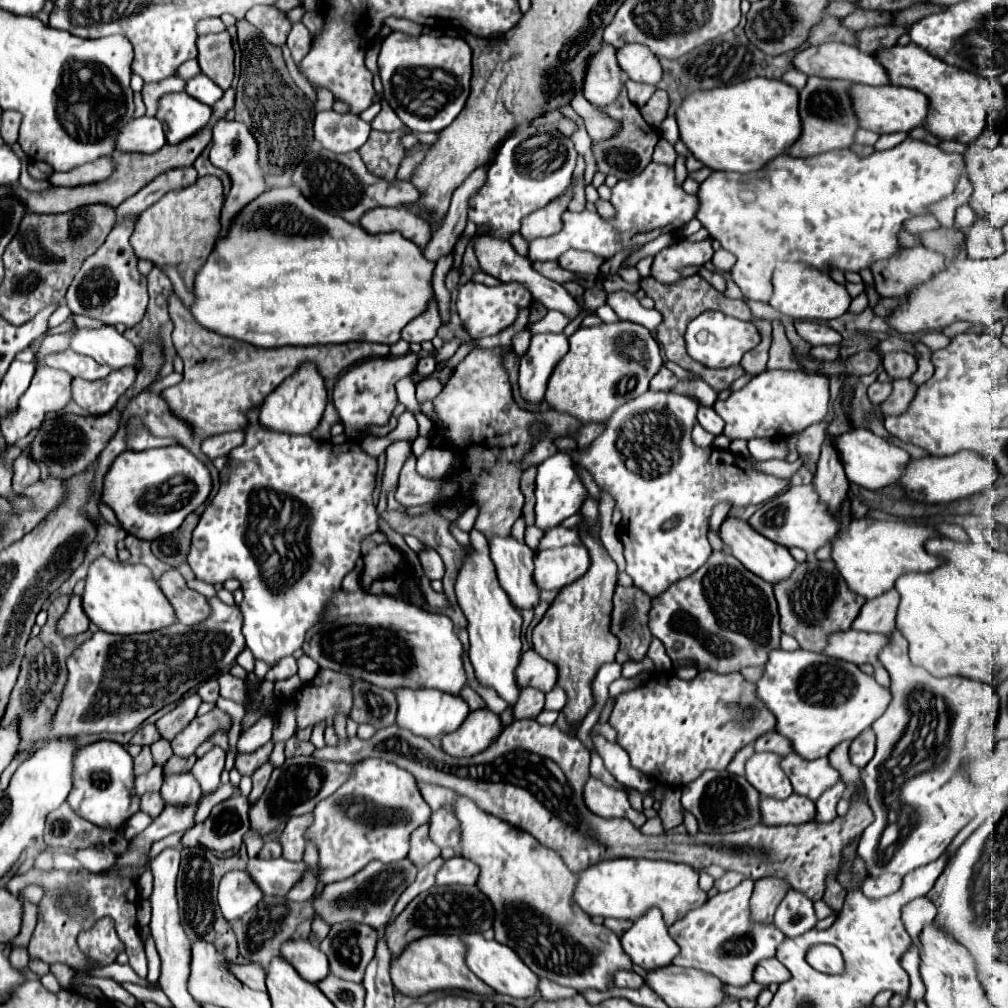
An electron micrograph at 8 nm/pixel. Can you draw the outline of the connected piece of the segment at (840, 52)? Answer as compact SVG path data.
M823 43L817 47L805 47L795 55L793 65L807 75L817 75L825 79L847 79L861 85L889 85L889 75L885 67L873 55L865 55L857 51L857 47L845 43Z

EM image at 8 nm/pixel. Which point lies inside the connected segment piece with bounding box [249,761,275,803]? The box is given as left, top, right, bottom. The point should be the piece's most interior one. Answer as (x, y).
(261, 776)

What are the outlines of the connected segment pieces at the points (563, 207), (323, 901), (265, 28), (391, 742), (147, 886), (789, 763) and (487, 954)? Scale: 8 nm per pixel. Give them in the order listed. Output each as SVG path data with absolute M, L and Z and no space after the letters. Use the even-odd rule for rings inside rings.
M575 179L563 195L553 199L547 207L525 217L525 223L521 223L521 231L519 231L523 235L523 239L533 241L537 237L549 237L549 235L555 235L561 231L561 227L563 227L561 215L567 211L569 201L573 199L573 187L575 187Z
M403 859L401 863L389 863L389 865L373 861L357 875L345 881L325 885L325 889L313 899L315 915L321 917L329 927L351 921L351 923L365 923L373 929L381 929L389 923L391 911L399 895L409 887L409 883L413 883L415 875L417 875L417 867L413 867L413 863L409 863L407 859Z
M257 5L251 7L245 15L249 23L253 23L265 39L269 39L273 45L283 45L287 39L287 33L291 29L291 21L285 11L277 9L275 5Z
M521 719L513 721L511 725L505 727L501 733L501 739L489 747L489 751L483 751L481 755L475 755L473 759L453 759L445 751L433 747L425 737L417 737L407 729L401 729L397 725L389 725L383 729L377 729L373 737L361 739L361 737L345 737L339 739L337 745L325 745L323 749L315 749L313 757L317 759L327 759L327 761L343 761L343 763L357 763L367 757L381 757L387 759L389 763L395 763L409 771L415 779L425 779L431 783L441 783L445 787L455 789L461 795L469 795L475 803L481 805L481 809L497 815L499 819L507 821L513 827L519 827L533 837L541 841L541 845L551 847L561 855L565 865L577 873L581 867L595 863L597 859L613 859L613 857L649 857L649 859L665 859L665 861L675 861L675 863L685 863L691 865L693 869L697 867L707 867L707 865L721 865L723 869L731 871L741 871L743 875L749 875L753 881L769 875L785 877L791 887L811 901L819 901L825 891L825 877L829 873L837 873L837 867L841 865L841 851L853 835L859 835L871 821L873 813L869 811L869 805L865 799L857 805L851 803L851 809L845 817L837 817L829 823L803 823L803 825L779 825L779 827L769 827L769 825L755 825L743 831L735 833L697 833L697 835L679 835L679 833L663 833L659 837L649 837L643 835L633 823L627 819L603 819L593 815L583 799L581 799L581 787L585 785L585 779L589 779L589 751L587 747L573 735L567 735L557 729L557 725L539 725L537 721L531 719Z
M149 869L139 877L139 889L141 889L143 899L149 899L149 895L153 893L153 877L151 877Z
M789 753L781 761L781 767L787 771L793 791L809 797L811 801L817 801L827 789L831 789L841 779L839 771L831 767L827 757L807 761L797 757L795 753Z
M465 935L465 945L467 945L467 965L469 969L485 981L489 987L493 987L497 993L509 995L509 997L533 997L537 993L539 977L521 961L521 957L509 949L503 943L497 941L487 941L483 935Z

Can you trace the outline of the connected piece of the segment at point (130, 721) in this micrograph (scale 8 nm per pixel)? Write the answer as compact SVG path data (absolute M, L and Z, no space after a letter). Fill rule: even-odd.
M217 597L209 599L211 615L197 623L197 625L183 625L175 621L169 627L163 627L159 631L151 633L139 633L139 635L111 635L105 631L93 633L89 641L79 645L73 655L67 659L67 685L61 697L59 711L53 719L51 735L47 739L53 739L57 735L85 735L85 733L127 733L137 729L149 715L157 713L165 705L171 705L179 701L189 689L205 683L211 677L221 675L225 669L229 669L237 655L245 649L245 639L241 633L241 611L239 607L229 607L221 603Z

